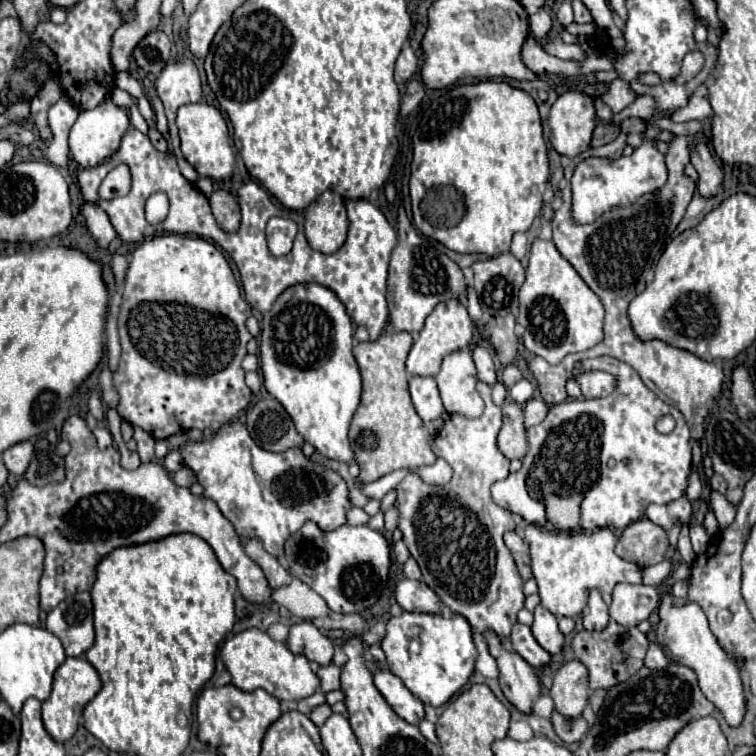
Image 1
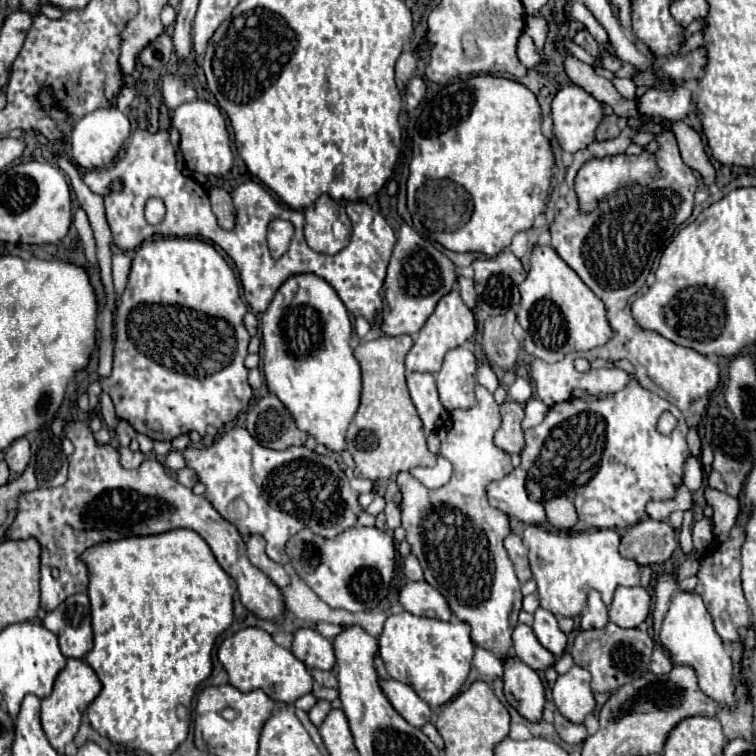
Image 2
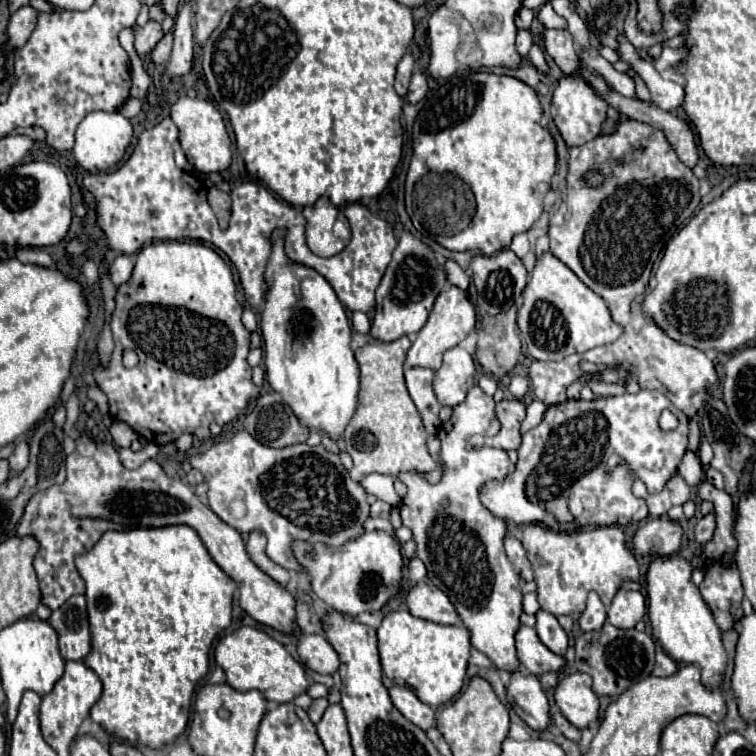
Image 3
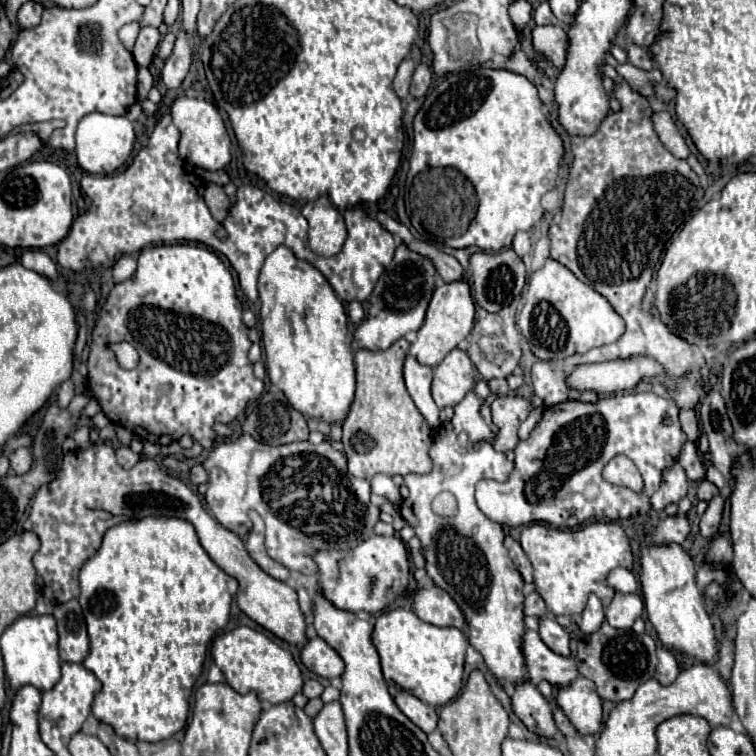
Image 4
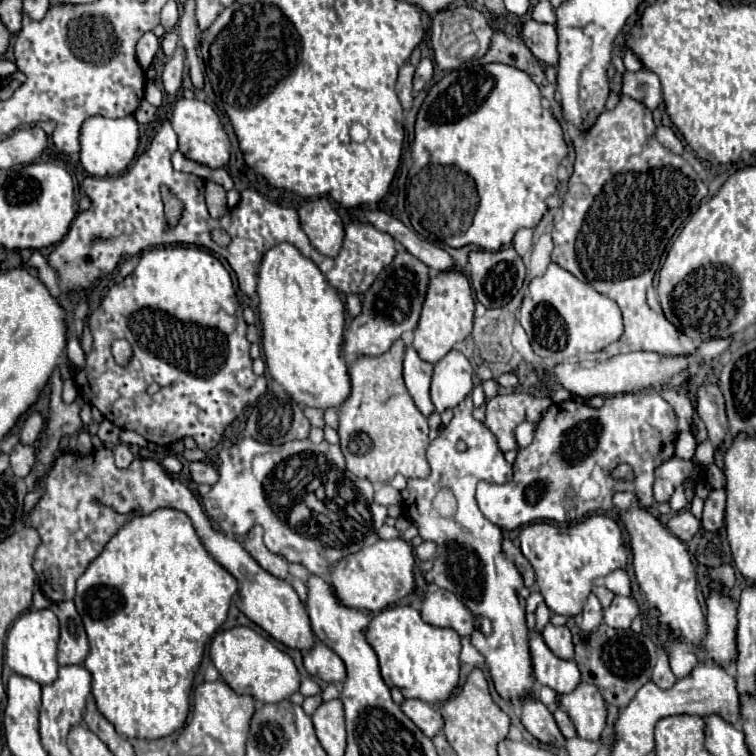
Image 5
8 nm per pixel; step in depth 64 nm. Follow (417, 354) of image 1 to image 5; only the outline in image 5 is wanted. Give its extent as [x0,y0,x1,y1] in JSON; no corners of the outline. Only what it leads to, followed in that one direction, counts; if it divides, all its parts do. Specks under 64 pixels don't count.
[412,272,474,364]

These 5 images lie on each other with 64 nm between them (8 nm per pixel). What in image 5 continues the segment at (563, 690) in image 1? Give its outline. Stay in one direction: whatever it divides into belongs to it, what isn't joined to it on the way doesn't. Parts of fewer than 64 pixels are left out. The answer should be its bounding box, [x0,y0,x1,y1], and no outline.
[560,682,606,740]

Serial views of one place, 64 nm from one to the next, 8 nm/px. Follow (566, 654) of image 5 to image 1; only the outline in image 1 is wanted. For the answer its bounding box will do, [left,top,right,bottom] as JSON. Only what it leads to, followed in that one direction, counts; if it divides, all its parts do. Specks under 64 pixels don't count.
[532,606,564,654]

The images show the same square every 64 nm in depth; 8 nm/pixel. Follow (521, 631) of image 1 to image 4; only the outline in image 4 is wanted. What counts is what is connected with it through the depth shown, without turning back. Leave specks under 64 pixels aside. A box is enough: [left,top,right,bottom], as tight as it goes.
[522,630,578,686]

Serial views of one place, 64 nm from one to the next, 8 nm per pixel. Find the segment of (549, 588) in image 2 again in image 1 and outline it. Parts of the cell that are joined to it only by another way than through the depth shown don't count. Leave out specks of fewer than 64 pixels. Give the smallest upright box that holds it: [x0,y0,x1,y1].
[524,524,642,618]

